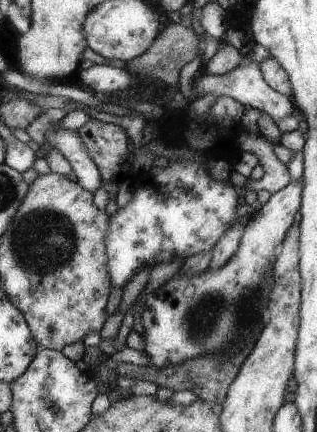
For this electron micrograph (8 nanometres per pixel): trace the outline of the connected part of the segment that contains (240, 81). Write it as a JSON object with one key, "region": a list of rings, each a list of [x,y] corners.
{"region":[[[228,28],[225,33],[225,41],[228,44],[232,44],[241,53],[242,59],[237,66],[234,66],[230,71],[217,75],[204,75],[193,80],[191,85],[191,91],[195,96],[195,99],[205,95],[206,93],[214,92],[220,96],[228,96],[230,99],[241,103],[244,107],[256,108],[260,111],[264,111],[272,117],[272,119],[280,119],[286,115],[294,114],[294,103],[290,97],[282,95],[278,90],[272,89],[261,74],[261,69],[252,60],[252,49],[257,44],[251,31],[243,32],[242,30],[233,30]]]}

